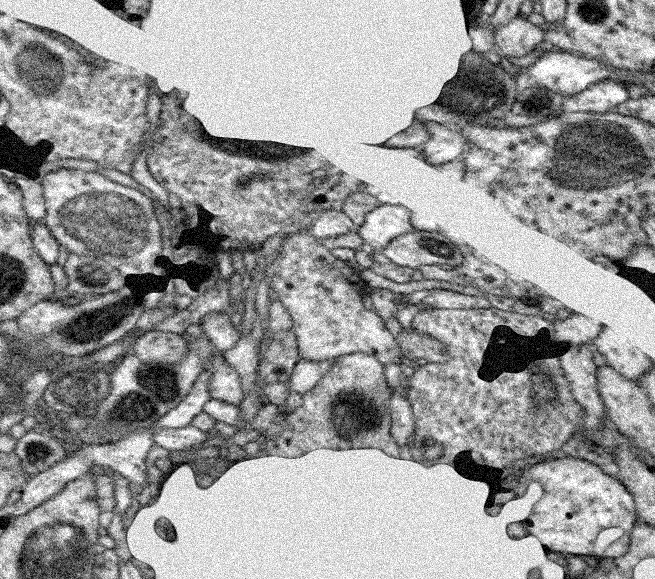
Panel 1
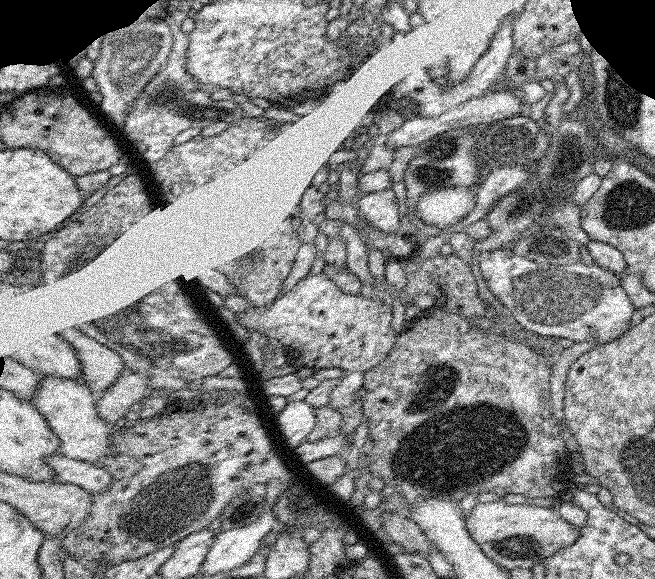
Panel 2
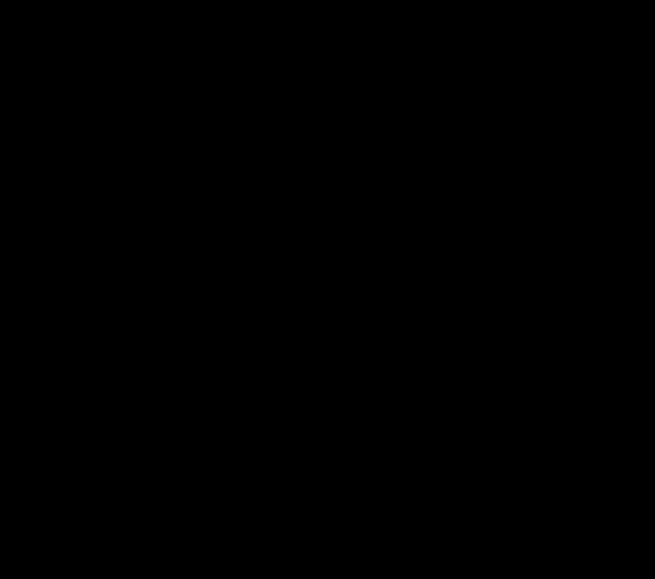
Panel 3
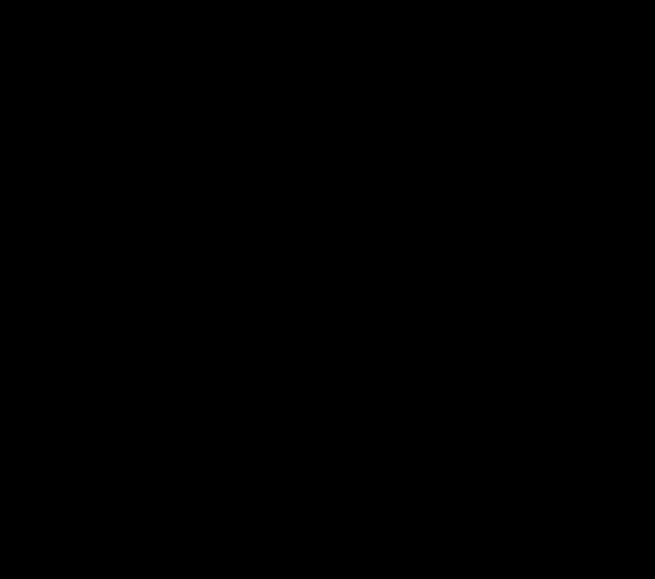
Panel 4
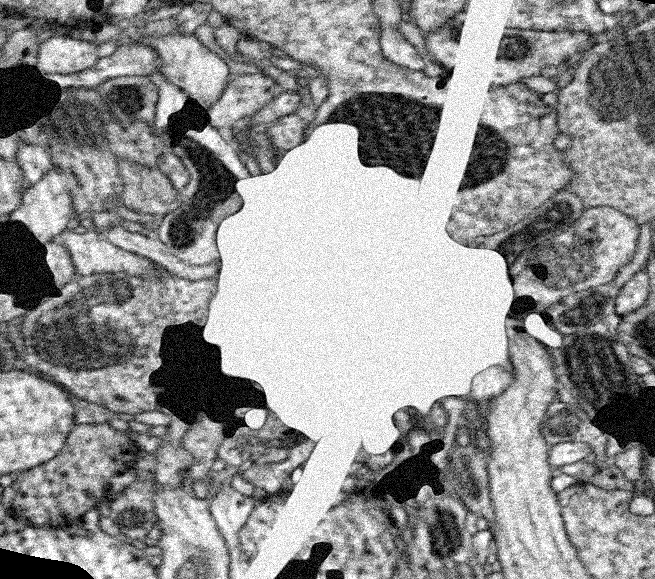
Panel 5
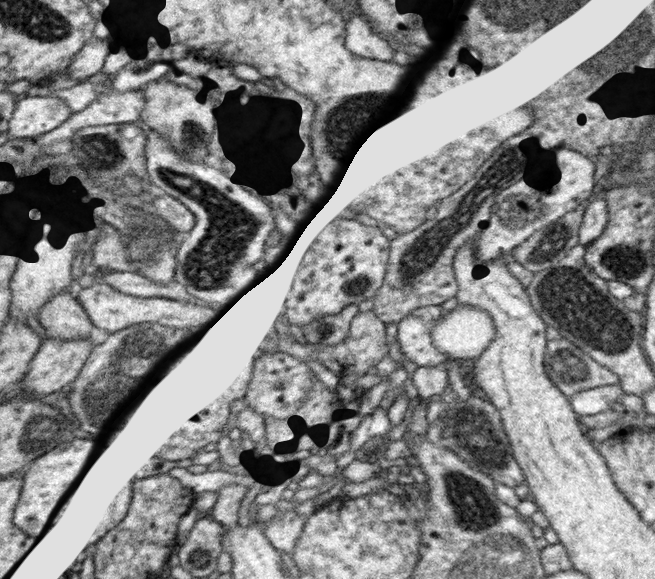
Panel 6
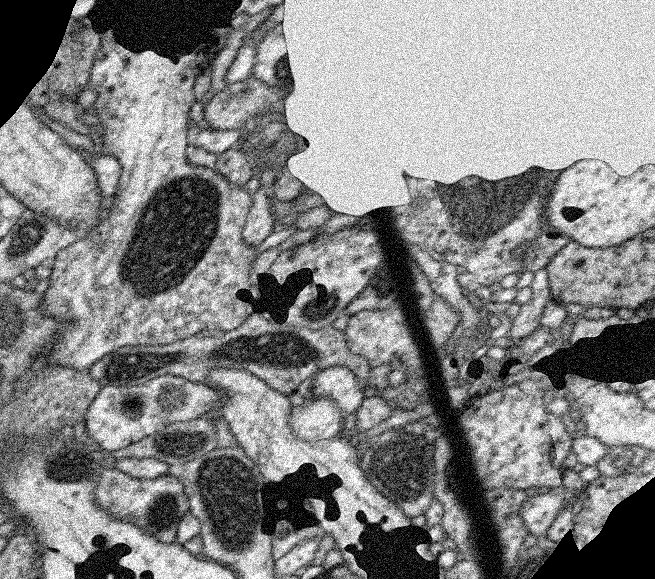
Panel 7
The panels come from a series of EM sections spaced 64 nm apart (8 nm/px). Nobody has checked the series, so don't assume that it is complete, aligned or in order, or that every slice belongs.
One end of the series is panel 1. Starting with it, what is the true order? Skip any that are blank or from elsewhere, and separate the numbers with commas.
1, 2, 5, 6, 7

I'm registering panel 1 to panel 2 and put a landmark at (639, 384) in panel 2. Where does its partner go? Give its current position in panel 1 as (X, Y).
(68, 116)

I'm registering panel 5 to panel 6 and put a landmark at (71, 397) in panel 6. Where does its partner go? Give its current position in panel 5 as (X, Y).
(26, 324)

